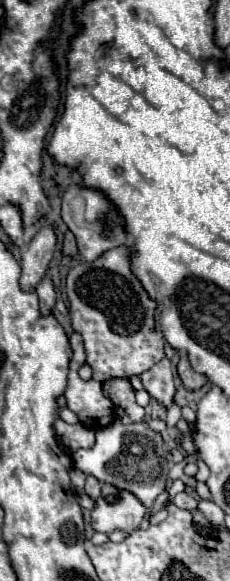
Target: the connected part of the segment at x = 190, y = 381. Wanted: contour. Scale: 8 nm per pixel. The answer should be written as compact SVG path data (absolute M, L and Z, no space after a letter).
M181 353L181 361L179 361L179 365L177 365L177 371L179 371L179 377L181 377L183 385L185 385L189 391L201 389L201 387L205 385L205 381L207 381L205 375L197 373L197 371L191 367L191 363L189 363L189 359L187 359L185 353Z

